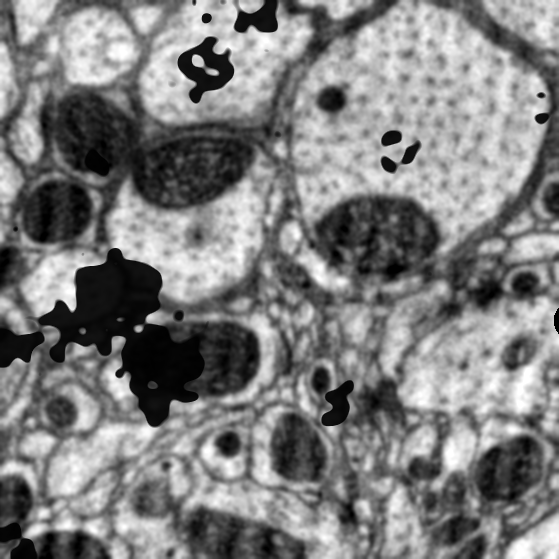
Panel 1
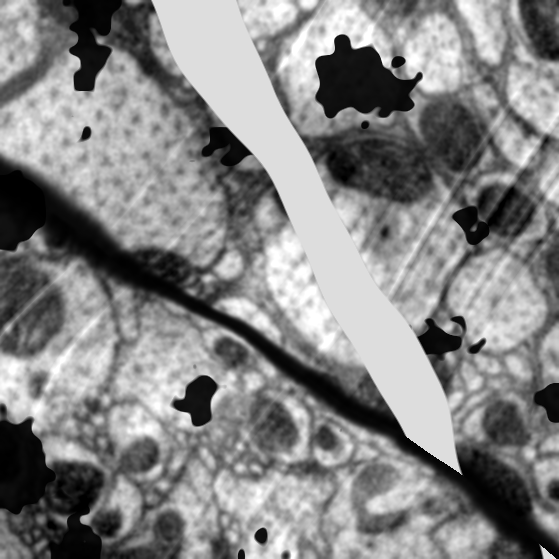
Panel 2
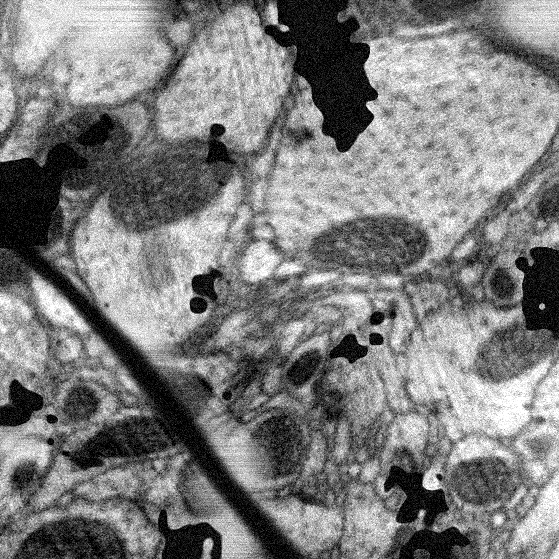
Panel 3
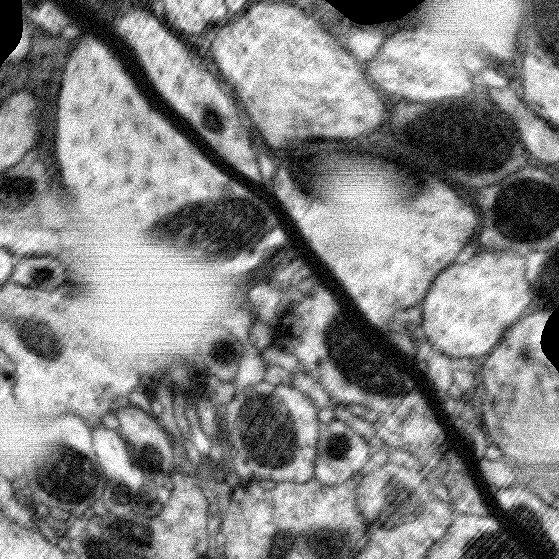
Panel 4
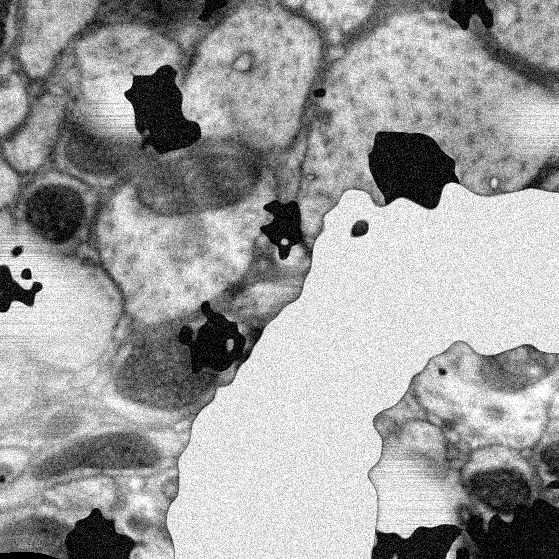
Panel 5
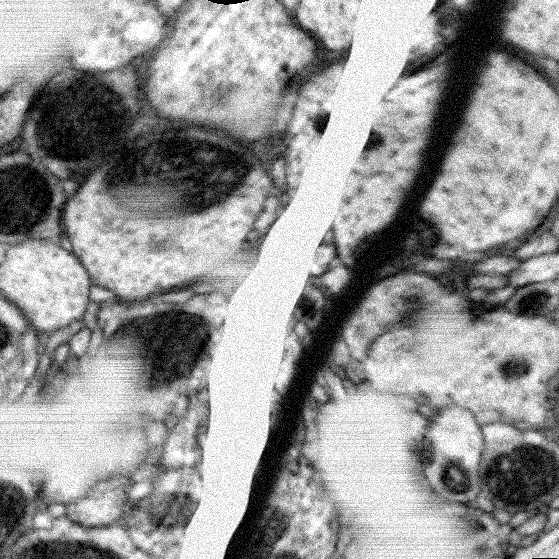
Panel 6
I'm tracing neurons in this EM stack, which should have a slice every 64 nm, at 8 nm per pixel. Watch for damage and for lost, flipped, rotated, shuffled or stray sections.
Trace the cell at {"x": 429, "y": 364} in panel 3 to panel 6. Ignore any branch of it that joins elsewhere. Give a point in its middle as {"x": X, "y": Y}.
{"x": 489, "y": 362}

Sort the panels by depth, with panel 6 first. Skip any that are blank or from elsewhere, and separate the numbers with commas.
6, 1, 4, 3, 5, 2

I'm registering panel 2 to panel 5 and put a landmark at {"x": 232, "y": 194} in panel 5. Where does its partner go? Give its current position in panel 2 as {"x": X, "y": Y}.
{"x": 349, "y": 175}

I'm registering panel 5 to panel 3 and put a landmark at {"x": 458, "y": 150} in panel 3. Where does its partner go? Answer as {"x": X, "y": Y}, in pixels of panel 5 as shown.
{"x": 467, "y": 149}

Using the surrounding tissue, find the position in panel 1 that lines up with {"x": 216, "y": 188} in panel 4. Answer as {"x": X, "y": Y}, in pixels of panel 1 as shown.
{"x": 379, "y": 189}

